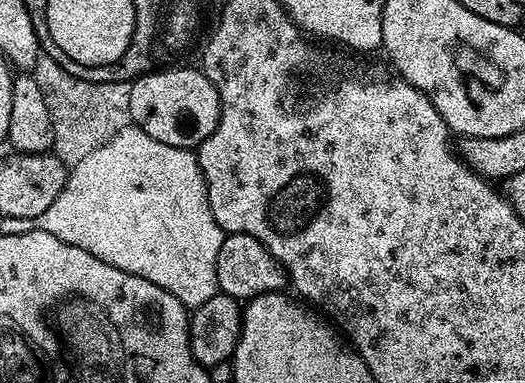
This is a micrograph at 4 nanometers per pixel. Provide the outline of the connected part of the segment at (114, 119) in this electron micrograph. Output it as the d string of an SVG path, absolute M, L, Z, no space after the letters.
M41 54L35 61L32 74L35 82L38 83L38 89L49 112L53 154L64 164L70 167L76 165L87 155L90 155L91 151L96 151L98 147L104 146L123 127L131 124L130 91L132 86L130 83L89 83L85 77L63 70L62 67L58 66L58 63L54 63L54 59L50 59L49 56L44 54Z

